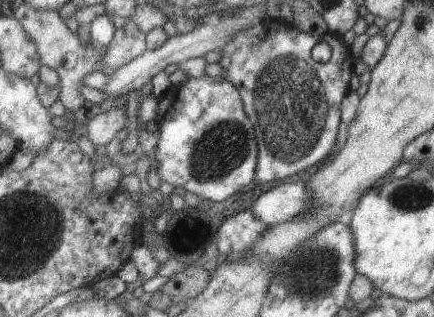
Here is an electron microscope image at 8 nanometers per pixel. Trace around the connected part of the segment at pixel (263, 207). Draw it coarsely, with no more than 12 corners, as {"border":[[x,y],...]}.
{"border":[[303,182],[261,192],[249,211],[272,226],[312,208]]}

